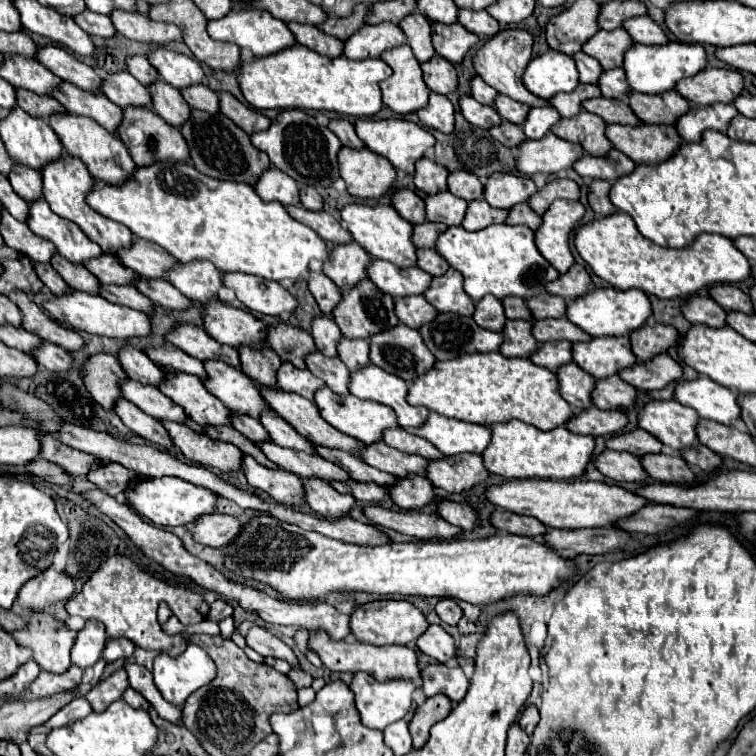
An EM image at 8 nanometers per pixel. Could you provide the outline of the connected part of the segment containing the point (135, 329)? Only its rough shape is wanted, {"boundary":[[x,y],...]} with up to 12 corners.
{"boundary":[[68,290],[42,302],[74,330],[124,340],[148,336],[144,312]]}

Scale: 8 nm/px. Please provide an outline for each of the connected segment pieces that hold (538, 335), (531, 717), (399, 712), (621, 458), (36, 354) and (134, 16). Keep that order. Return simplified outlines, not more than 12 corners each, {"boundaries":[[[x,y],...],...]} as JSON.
{"boundaries":[[[566,318],[536,320],[532,336],[538,342],[586,342],[590,336]],[[526,706],[518,724],[532,736],[538,724],[538,708]],[[412,680],[350,684],[362,724],[384,730],[412,704]],[[604,450],[594,466],[616,482],[644,482],[640,458]],[[42,342],[30,354],[52,372],[64,372],[70,354],[56,344]],[[112,10],[114,28],[130,40],[166,44],[182,30],[134,10]]]}

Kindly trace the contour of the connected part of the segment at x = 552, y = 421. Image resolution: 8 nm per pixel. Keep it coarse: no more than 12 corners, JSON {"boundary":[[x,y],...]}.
{"boundary":[[500,352],[414,378],[406,402],[482,426],[572,418],[554,372]]}

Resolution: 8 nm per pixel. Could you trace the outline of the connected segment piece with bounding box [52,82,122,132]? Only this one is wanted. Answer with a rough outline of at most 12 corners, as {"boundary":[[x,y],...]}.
{"boundary":[[62,82],[52,96],[72,114],[88,116],[110,132],[122,108],[104,94]]}

